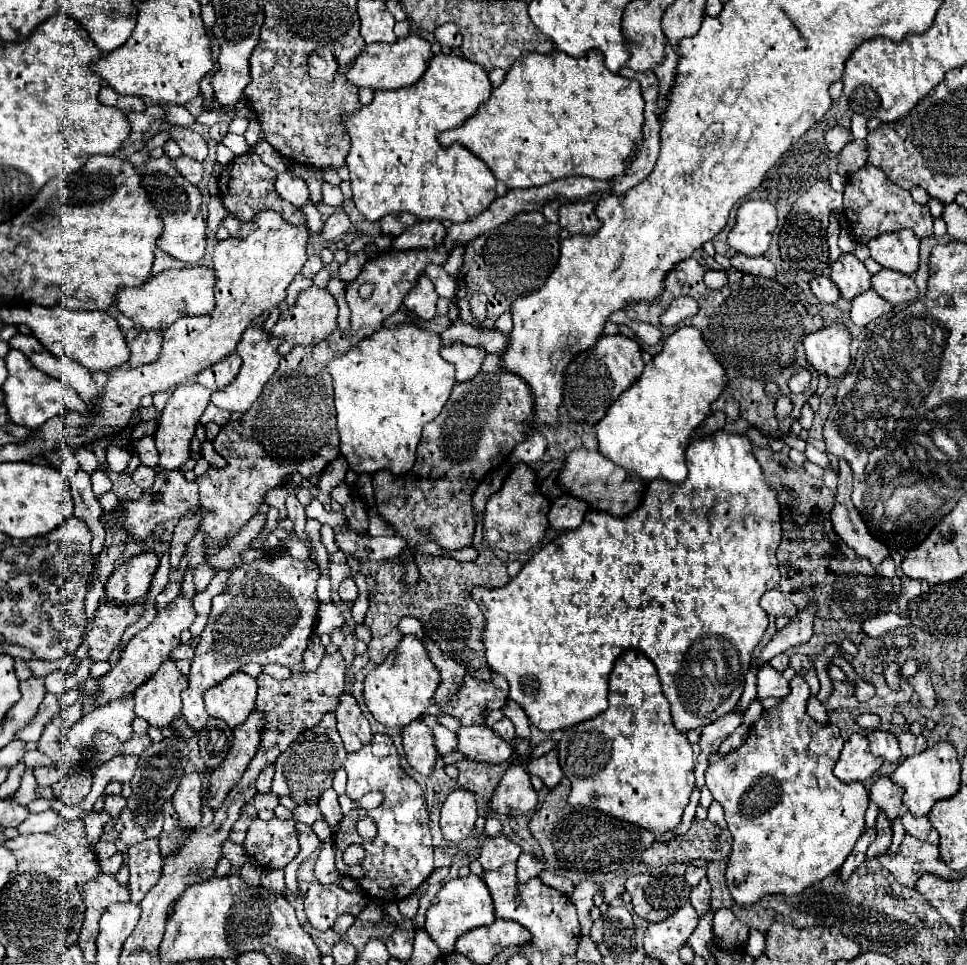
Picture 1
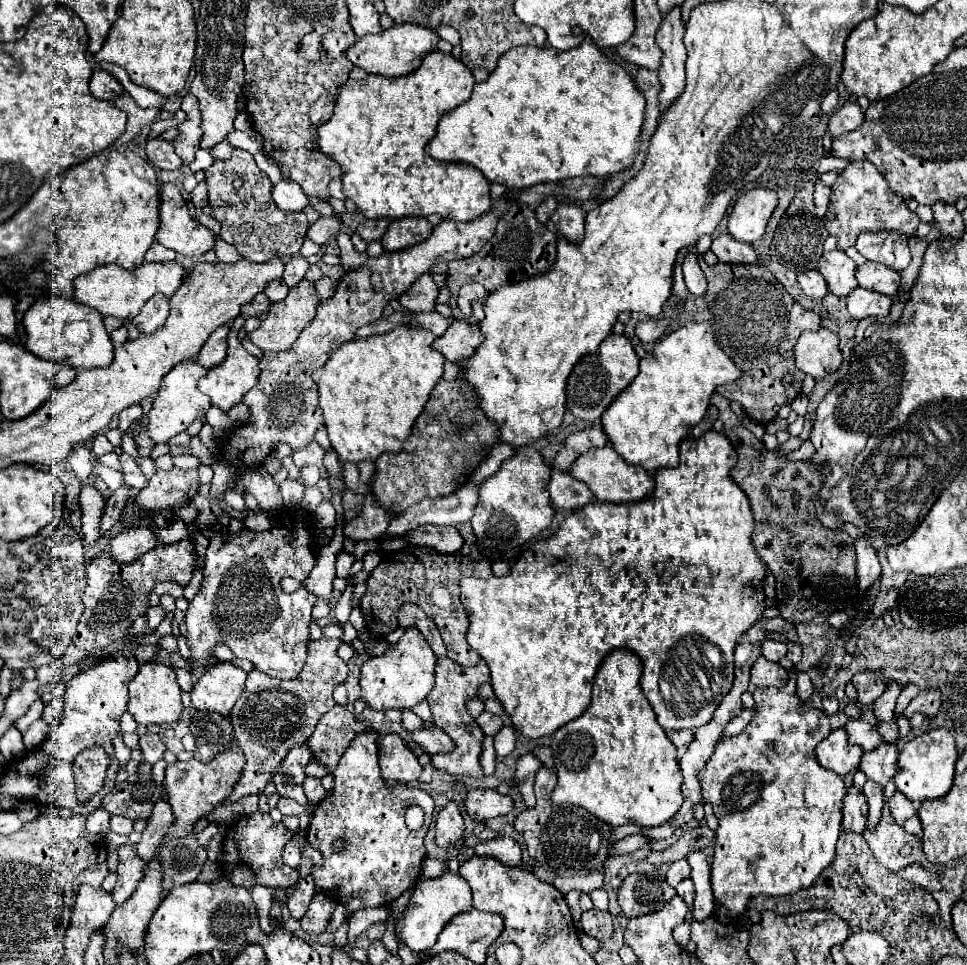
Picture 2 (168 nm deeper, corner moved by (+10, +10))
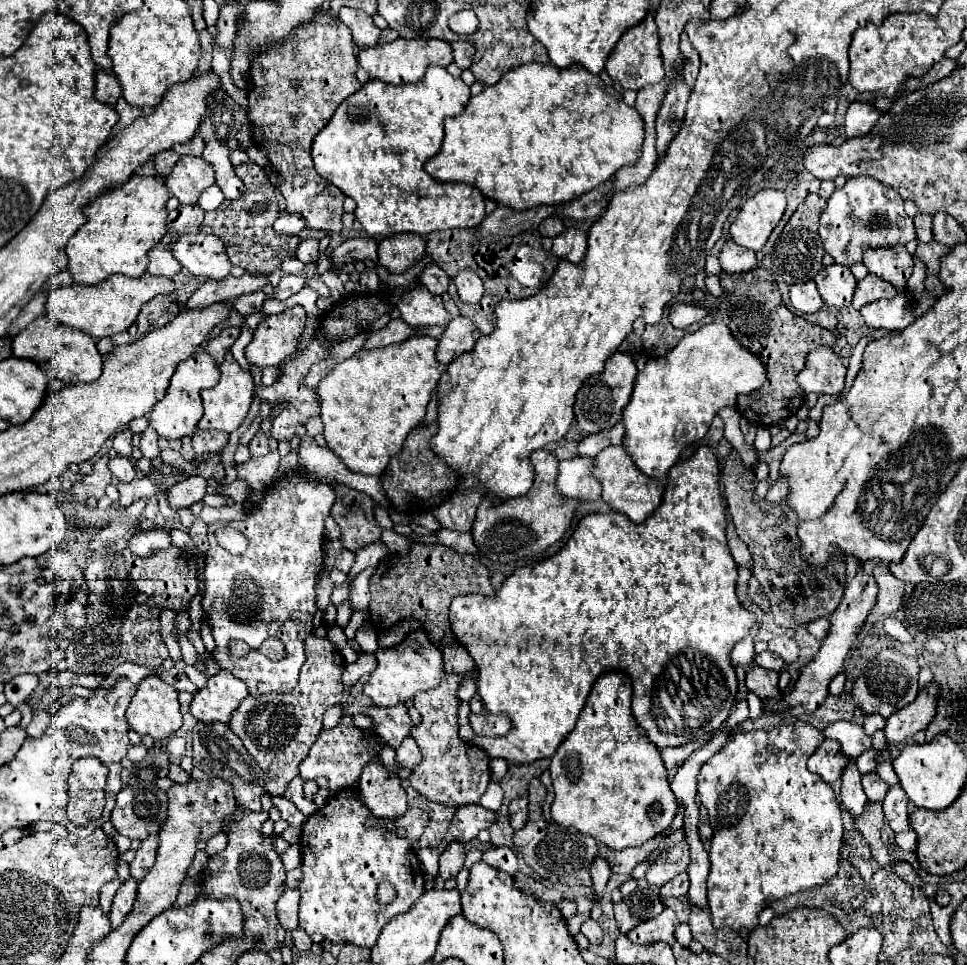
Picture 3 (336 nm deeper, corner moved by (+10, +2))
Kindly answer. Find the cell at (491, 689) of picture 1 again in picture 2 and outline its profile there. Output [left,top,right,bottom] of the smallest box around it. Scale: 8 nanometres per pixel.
[426,658,490,780]

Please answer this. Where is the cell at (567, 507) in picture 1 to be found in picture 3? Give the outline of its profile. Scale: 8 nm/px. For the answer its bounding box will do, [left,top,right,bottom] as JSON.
[556,458,600,502]

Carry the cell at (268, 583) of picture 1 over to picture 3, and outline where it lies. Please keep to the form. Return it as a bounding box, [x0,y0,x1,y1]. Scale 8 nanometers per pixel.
[202,474,334,694]

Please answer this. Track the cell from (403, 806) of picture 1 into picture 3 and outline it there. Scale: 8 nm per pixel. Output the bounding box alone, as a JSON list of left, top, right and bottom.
[300,784,430,948]

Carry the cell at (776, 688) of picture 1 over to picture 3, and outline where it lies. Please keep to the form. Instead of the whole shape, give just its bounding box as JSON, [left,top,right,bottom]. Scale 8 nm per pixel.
[746,666,782,698]

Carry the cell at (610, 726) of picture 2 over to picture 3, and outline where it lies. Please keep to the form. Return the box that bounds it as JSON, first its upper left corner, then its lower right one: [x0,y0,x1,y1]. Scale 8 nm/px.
[550,672,678,850]

